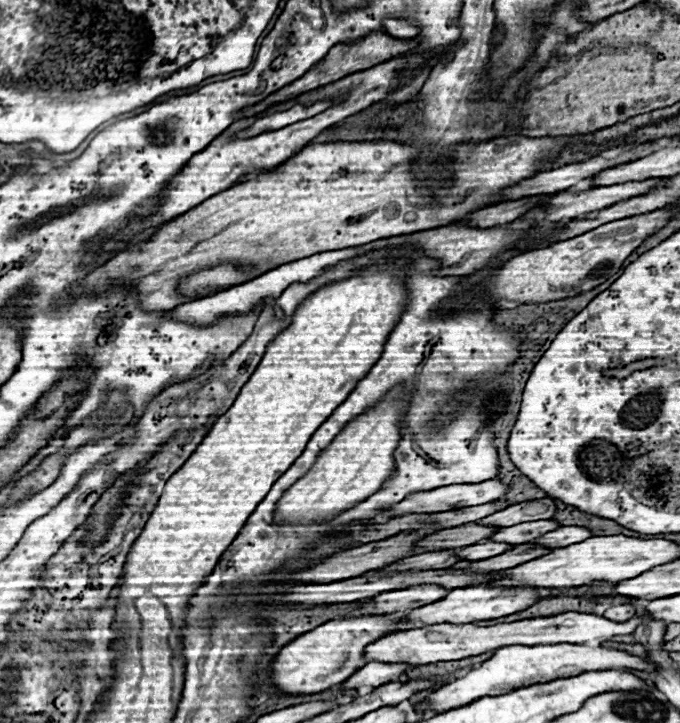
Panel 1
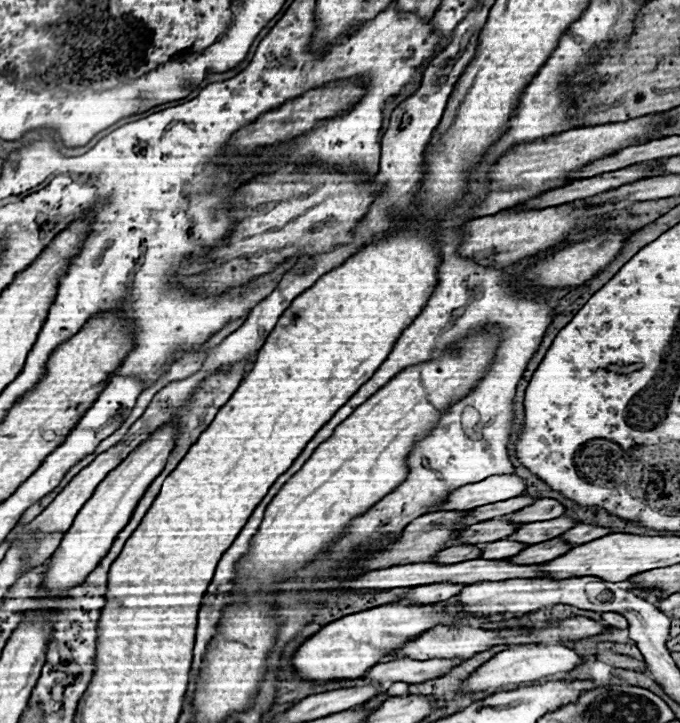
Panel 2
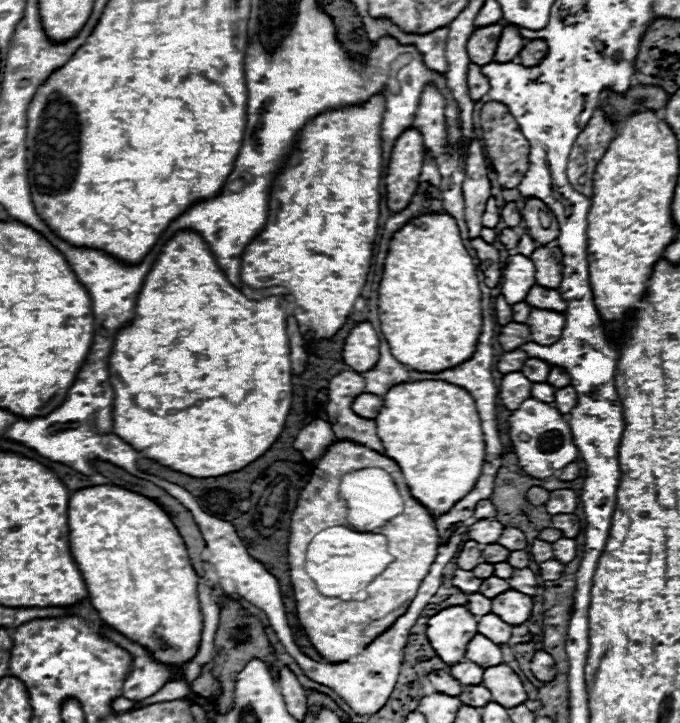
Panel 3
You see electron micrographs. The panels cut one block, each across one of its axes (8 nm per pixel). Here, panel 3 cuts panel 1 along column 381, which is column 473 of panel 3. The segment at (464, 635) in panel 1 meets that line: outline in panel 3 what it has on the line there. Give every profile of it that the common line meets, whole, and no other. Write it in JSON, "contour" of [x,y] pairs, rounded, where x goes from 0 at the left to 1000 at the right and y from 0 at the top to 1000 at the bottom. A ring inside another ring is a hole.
{"contour":[[[700,877],[700,880],[688,888],[682,913],[703,916],[703,918],[712,921],[712,924],[721,924],[721,921],[729,921],[729,918],[738,918],[738,916],[741,916],[741,913],[738,913],[738,899],[735,899],[735,893],[729,893],[726,888],[721,888],[715,880],[706,880],[706,877]]]}

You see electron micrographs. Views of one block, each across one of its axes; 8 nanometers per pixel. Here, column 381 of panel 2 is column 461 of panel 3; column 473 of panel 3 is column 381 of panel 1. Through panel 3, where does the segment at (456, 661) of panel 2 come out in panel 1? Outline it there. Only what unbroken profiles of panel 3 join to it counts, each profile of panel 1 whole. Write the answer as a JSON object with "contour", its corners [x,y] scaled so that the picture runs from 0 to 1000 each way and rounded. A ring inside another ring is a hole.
{"contour":[[[541,916],[538,921],[532,921],[524,932],[518,932],[518,938],[512,938],[509,943],[503,943],[494,952],[529,952],[529,949],[562,949],[571,946],[576,941],[585,941],[588,932],[597,932],[603,924],[603,918],[588,916],[588,918],[565,918],[565,916]]]}

